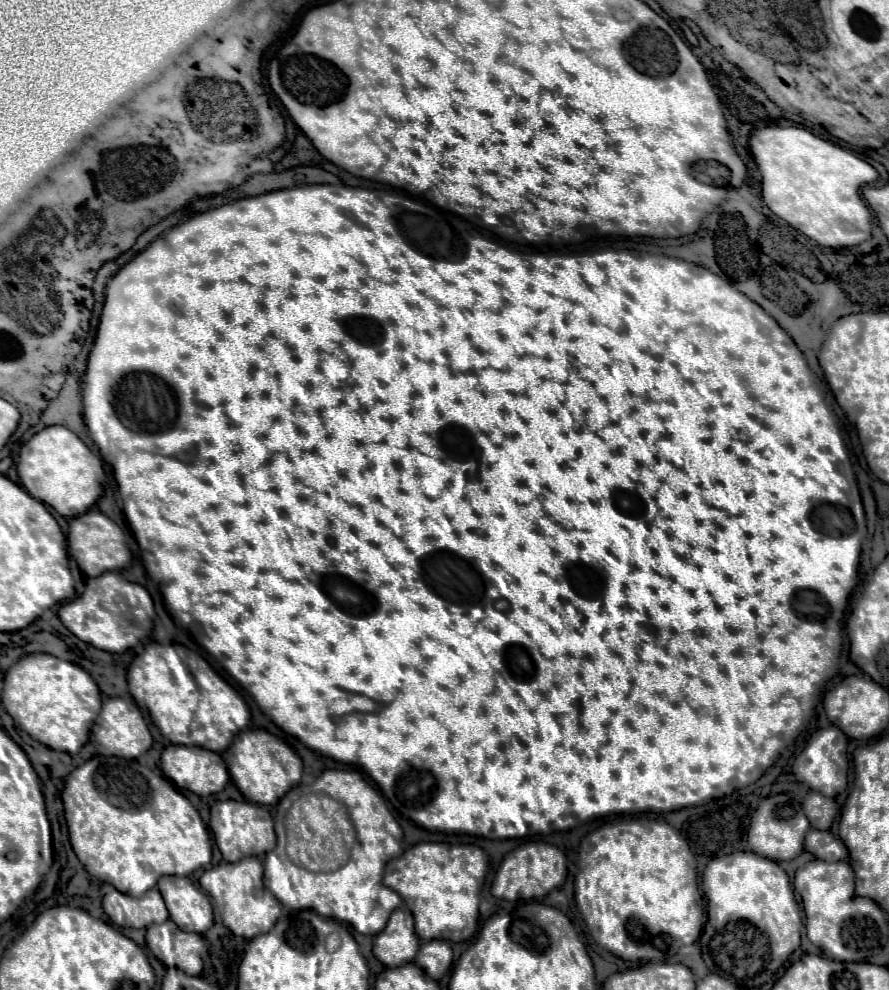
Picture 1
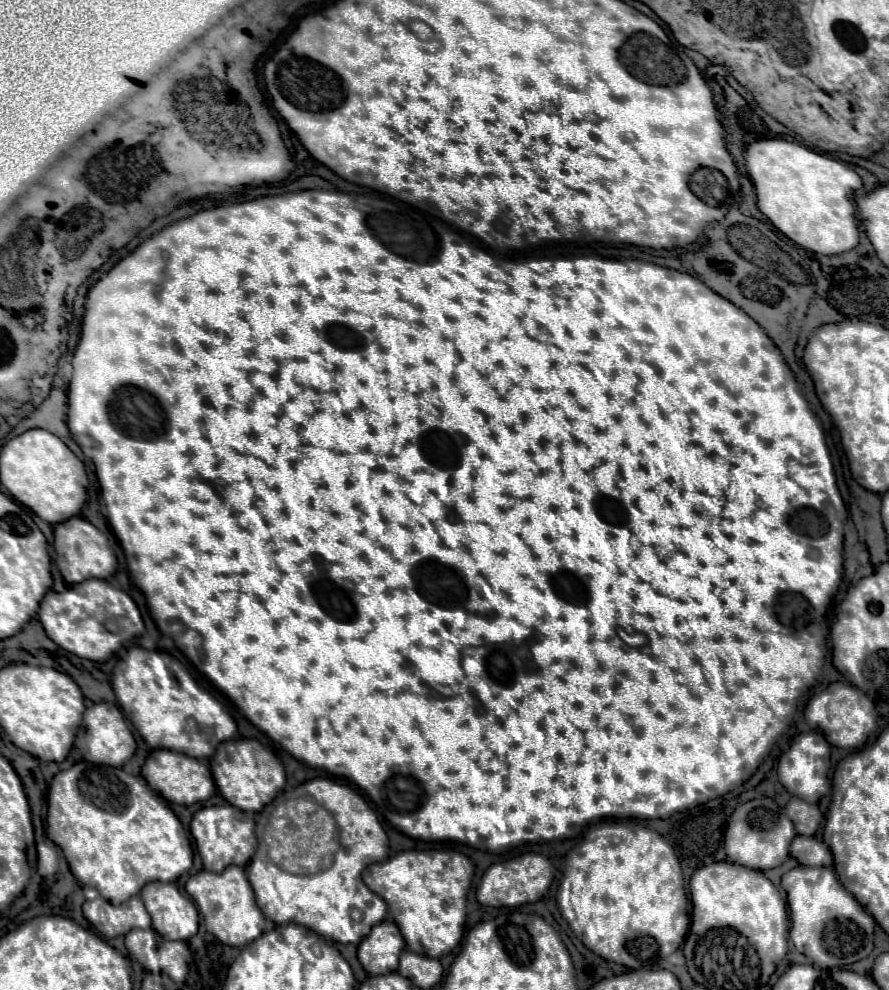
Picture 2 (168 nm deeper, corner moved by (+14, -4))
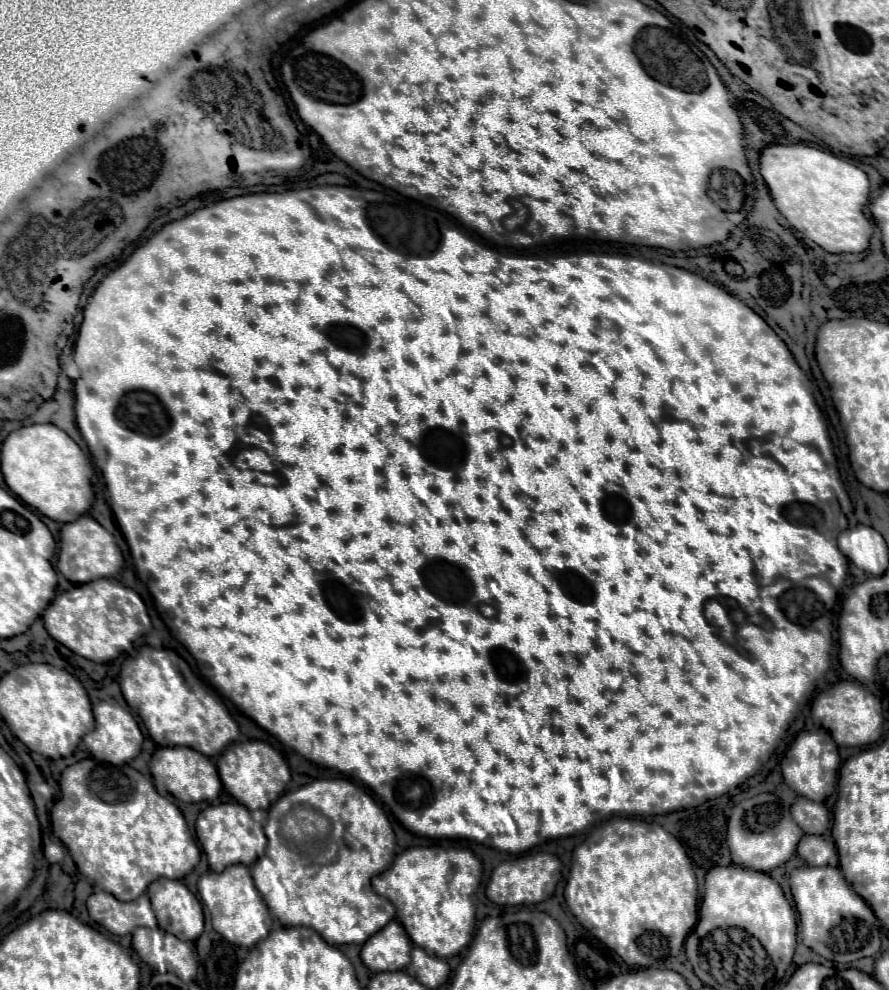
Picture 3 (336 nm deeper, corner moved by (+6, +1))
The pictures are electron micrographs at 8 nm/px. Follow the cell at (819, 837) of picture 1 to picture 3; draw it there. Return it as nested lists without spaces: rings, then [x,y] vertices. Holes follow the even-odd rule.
[[[803,835],[797,847],[797,855],[809,865],[839,865],[835,843],[825,839],[823,835]]]

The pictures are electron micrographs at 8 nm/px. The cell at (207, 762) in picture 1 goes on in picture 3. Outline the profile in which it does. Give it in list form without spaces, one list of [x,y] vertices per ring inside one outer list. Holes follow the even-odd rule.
[[[159,747],[150,761],[150,773],[156,791],[163,797],[173,795],[170,800],[199,803],[211,801],[221,793],[221,779],[217,775],[217,767],[209,757],[201,755],[191,747]]]

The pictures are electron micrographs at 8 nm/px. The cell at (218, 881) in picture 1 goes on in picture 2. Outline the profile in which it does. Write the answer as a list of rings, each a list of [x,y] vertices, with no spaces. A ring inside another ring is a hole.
[[[229,866],[221,874],[201,870],[199,874],[189,878],[189,882],[185,884],[185,890],[195,900],[201,916],[205,918],[205,928],[215,938],[219,938],[223,944],[241,948],[241,946],[257,940],[257,936],[263,934],[265,918],[255,904],[253,890],[247,882],[245,870],[241,866]]]

